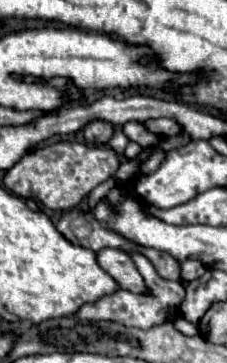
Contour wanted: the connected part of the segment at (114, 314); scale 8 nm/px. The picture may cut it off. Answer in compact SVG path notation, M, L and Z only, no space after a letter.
M132 253L130 257L136 263L136 267L138 267L140 275L144 277L144 281L146 281L148 289L152 291L152 295L134 295L130 291L118 289L118 293L114 293L110 297L102 297L94 305L84 305L78 311L78 319L82 319L82 321L114 321L114 323L120 323L120 325L126 325L126 327L152 329L156 325L162 325L168 319L168 315L166 315L168 311L174 311L172 317L178 315L178 305L184 297L184 285L180 281L166 281L166 279L158 277L152 263L144 255Z

